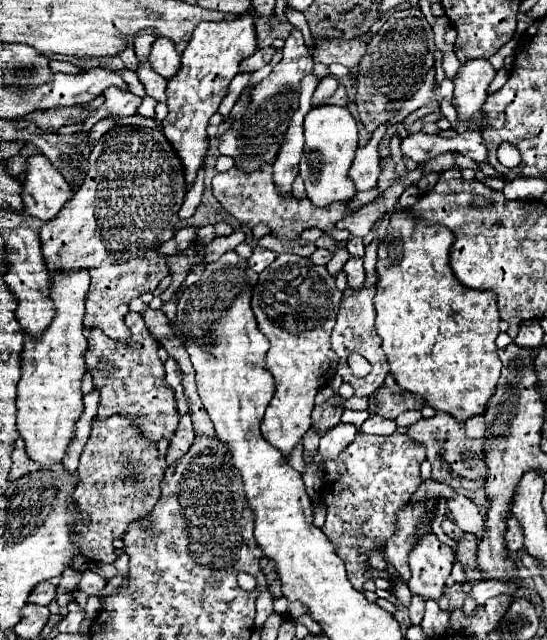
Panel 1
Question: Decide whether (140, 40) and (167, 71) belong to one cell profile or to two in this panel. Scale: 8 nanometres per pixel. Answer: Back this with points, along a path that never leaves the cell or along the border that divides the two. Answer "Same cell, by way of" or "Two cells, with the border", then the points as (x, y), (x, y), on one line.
Two cells, with the border (149, 61), (150, 51), (152, 50), (152, 43), (154, 43), (154, 41), (156, 41), (157, 38)

